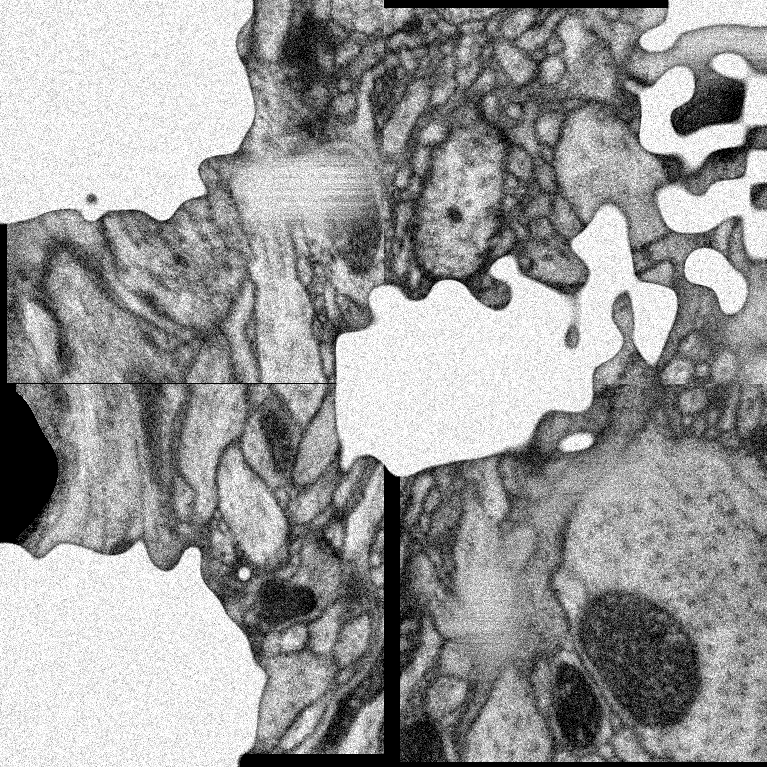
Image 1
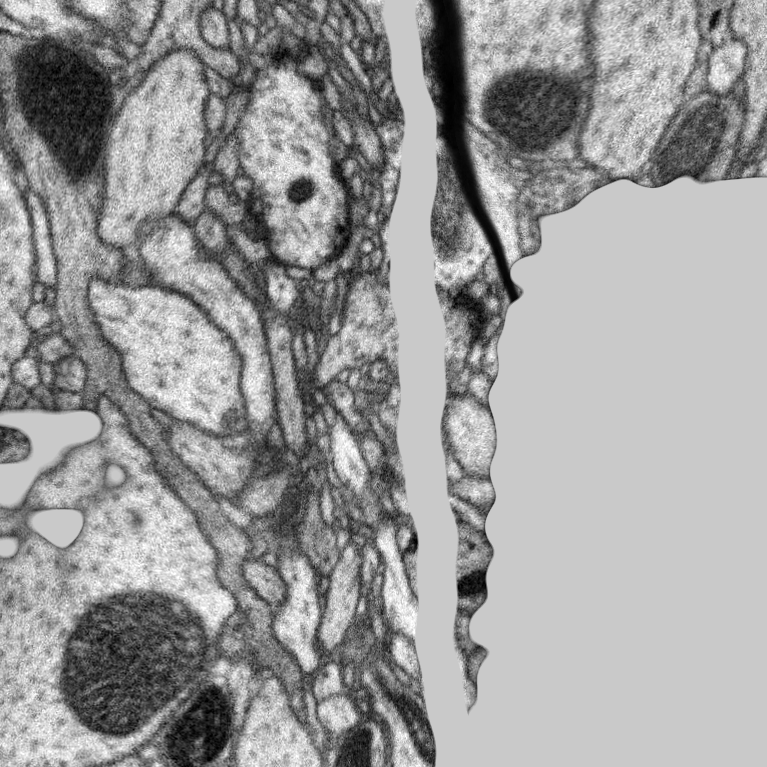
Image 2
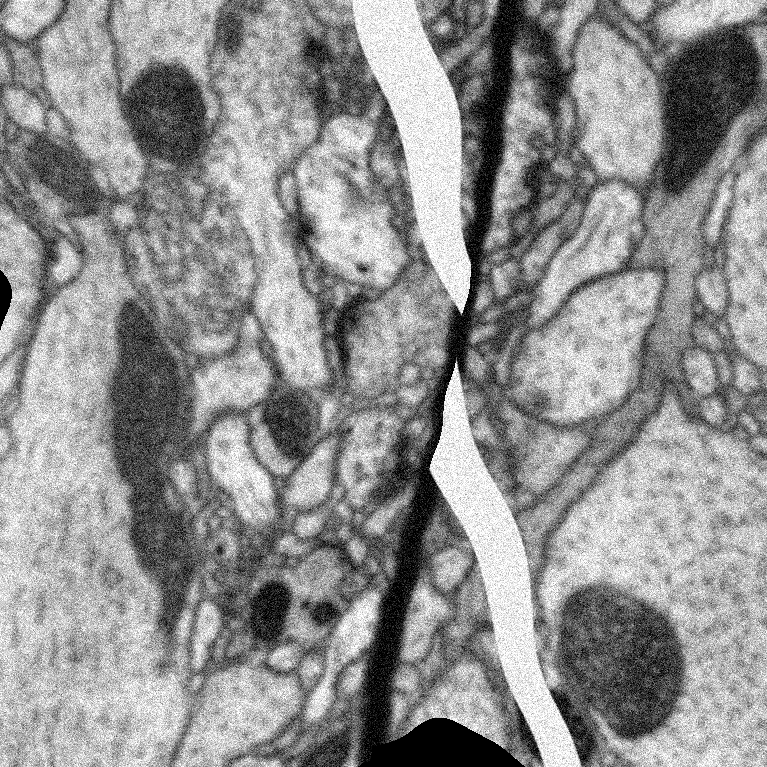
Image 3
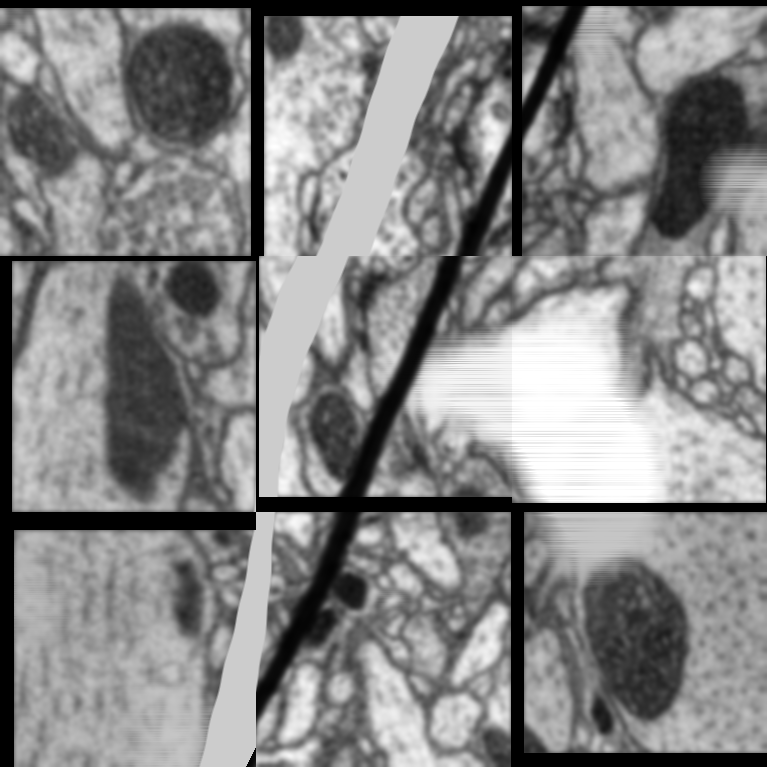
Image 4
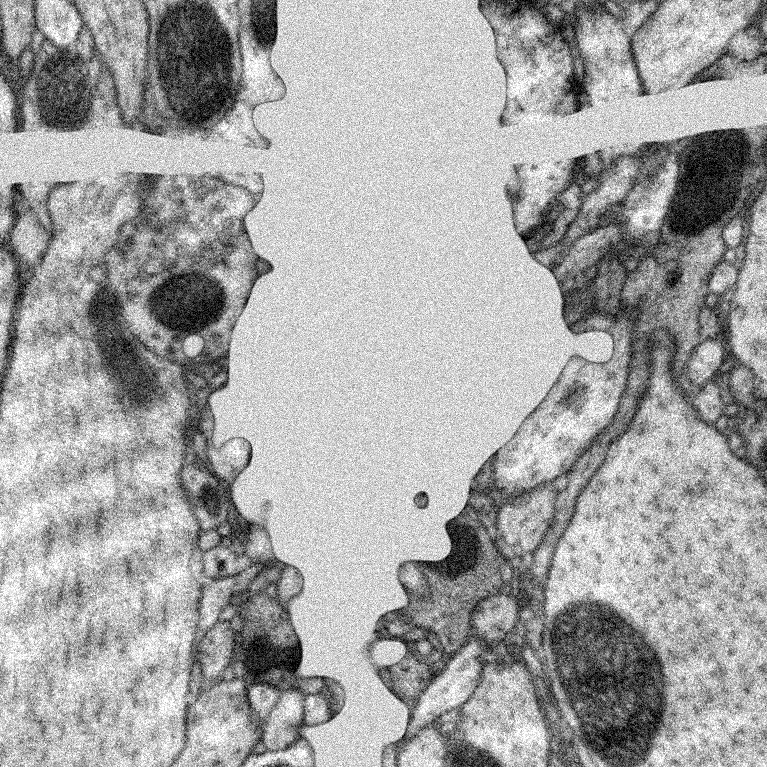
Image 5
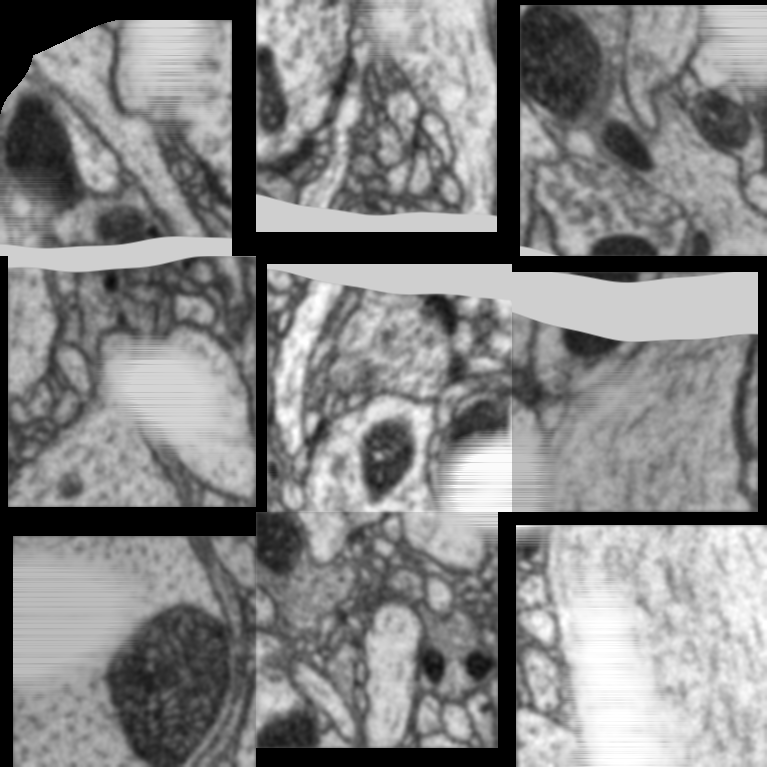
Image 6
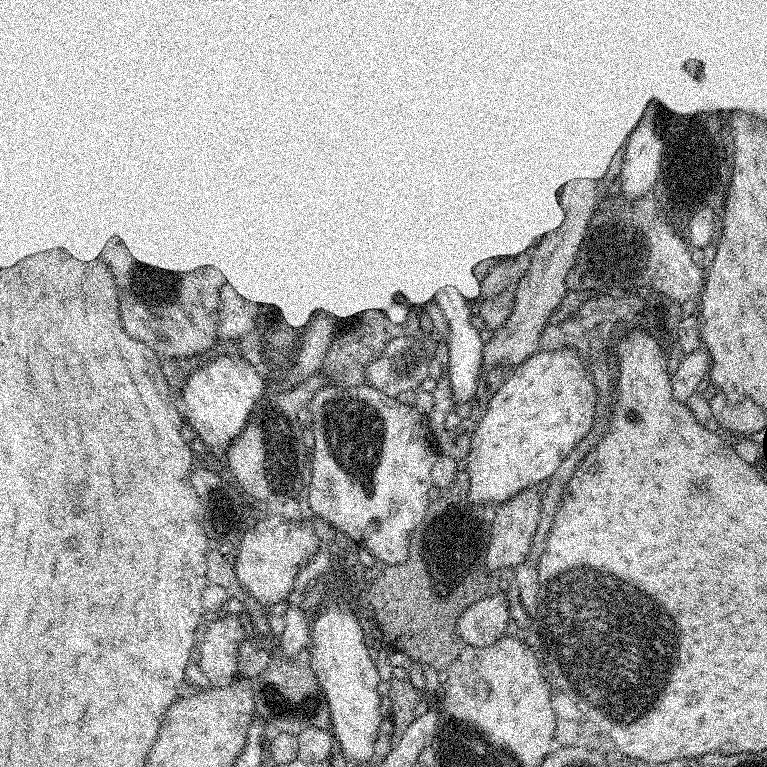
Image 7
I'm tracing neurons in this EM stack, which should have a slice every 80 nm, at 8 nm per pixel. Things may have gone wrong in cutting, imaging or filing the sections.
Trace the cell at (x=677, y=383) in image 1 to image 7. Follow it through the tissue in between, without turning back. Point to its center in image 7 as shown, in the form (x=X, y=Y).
(x=694, y=367)

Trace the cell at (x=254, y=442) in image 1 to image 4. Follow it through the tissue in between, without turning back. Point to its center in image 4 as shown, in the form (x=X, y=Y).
(x=335, y=436)

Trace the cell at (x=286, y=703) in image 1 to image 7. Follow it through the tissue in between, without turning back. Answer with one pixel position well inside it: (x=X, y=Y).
(x=206, y=736)

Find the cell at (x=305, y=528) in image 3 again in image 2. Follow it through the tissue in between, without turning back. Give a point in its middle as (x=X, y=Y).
(x=480, y=492)

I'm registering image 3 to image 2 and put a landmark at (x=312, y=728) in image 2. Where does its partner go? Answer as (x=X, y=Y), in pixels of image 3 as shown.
(x=415, y=713)

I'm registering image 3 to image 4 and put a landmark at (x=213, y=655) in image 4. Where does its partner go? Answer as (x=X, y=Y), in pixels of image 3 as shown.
(x=200, y=621)

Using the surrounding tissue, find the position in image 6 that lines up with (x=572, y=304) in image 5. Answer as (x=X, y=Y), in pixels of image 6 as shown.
(x=201, y=294)

